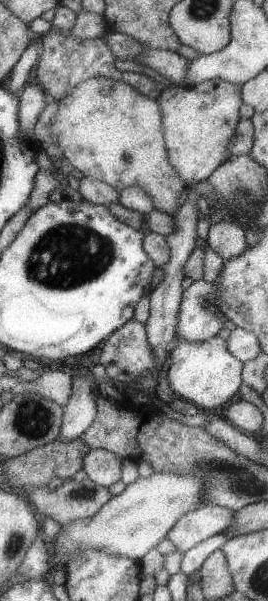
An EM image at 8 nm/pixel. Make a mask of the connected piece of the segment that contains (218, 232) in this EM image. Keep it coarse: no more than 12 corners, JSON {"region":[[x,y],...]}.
{"region":[[229,221],[211,226],[208,243],[225,261],[249,247],[247,231]]}

